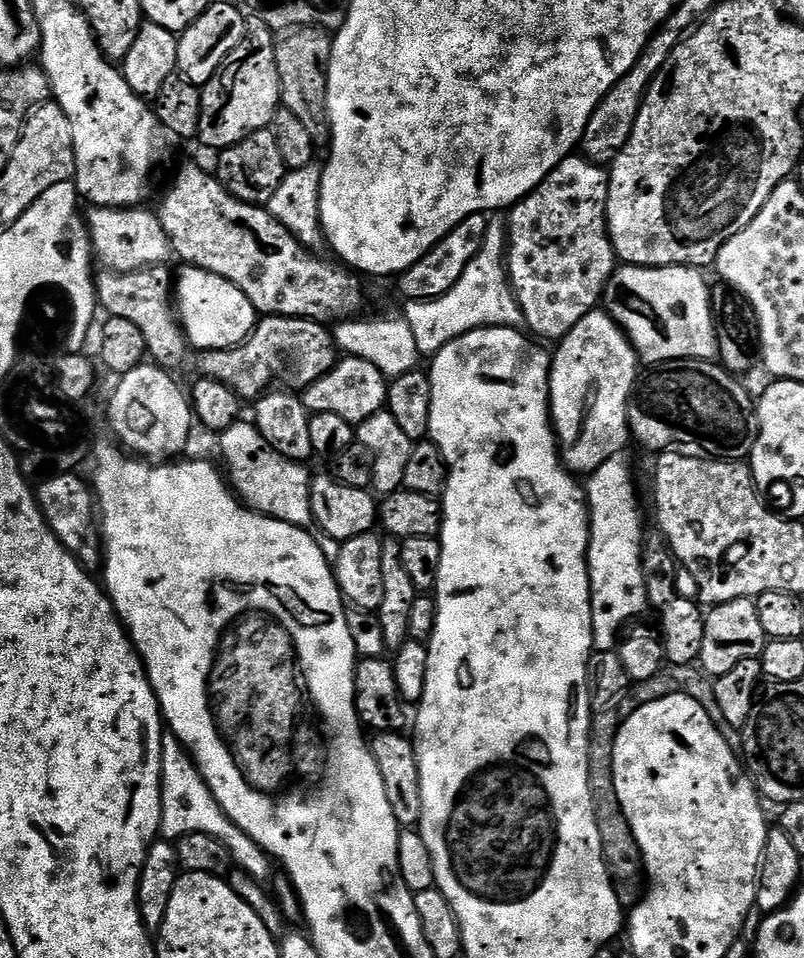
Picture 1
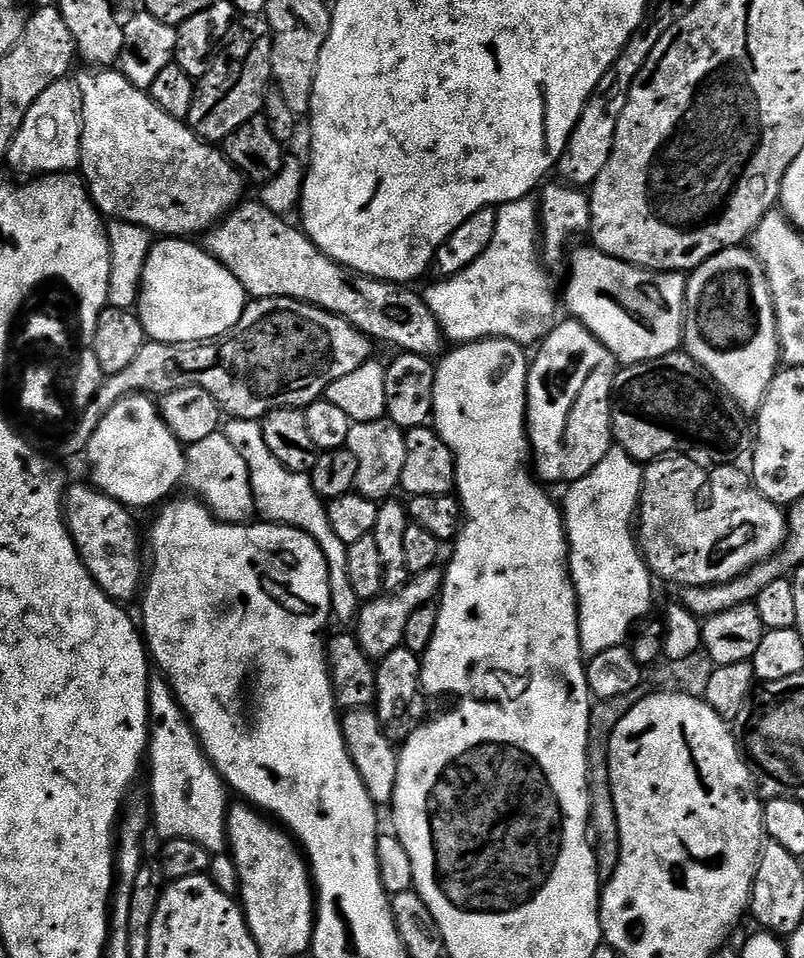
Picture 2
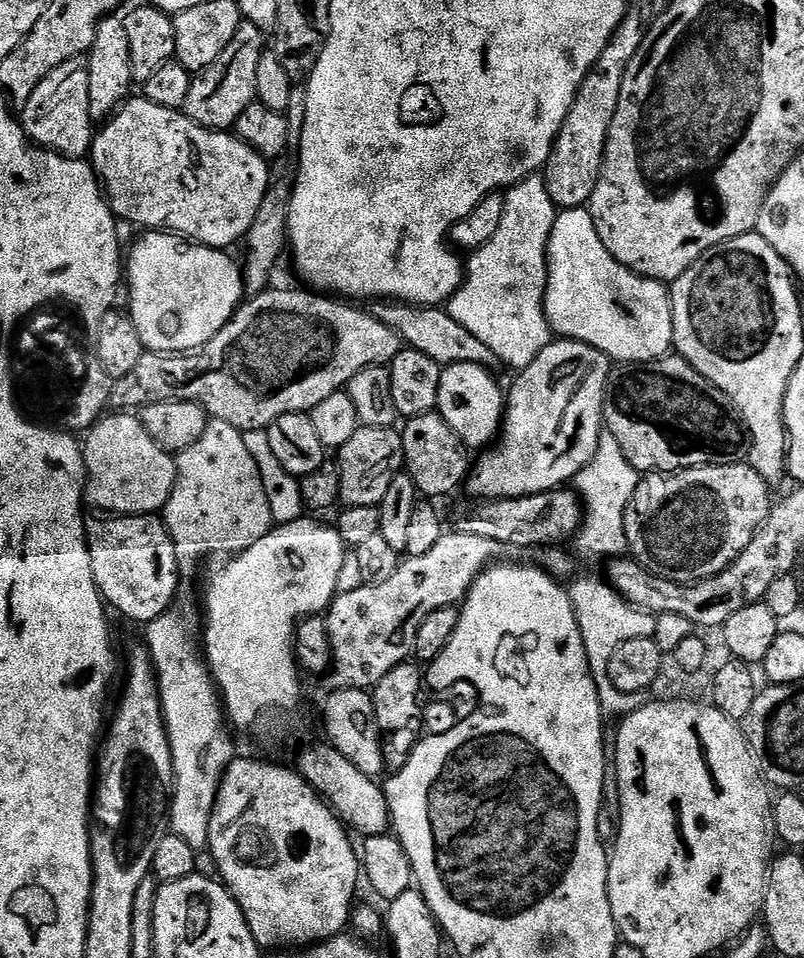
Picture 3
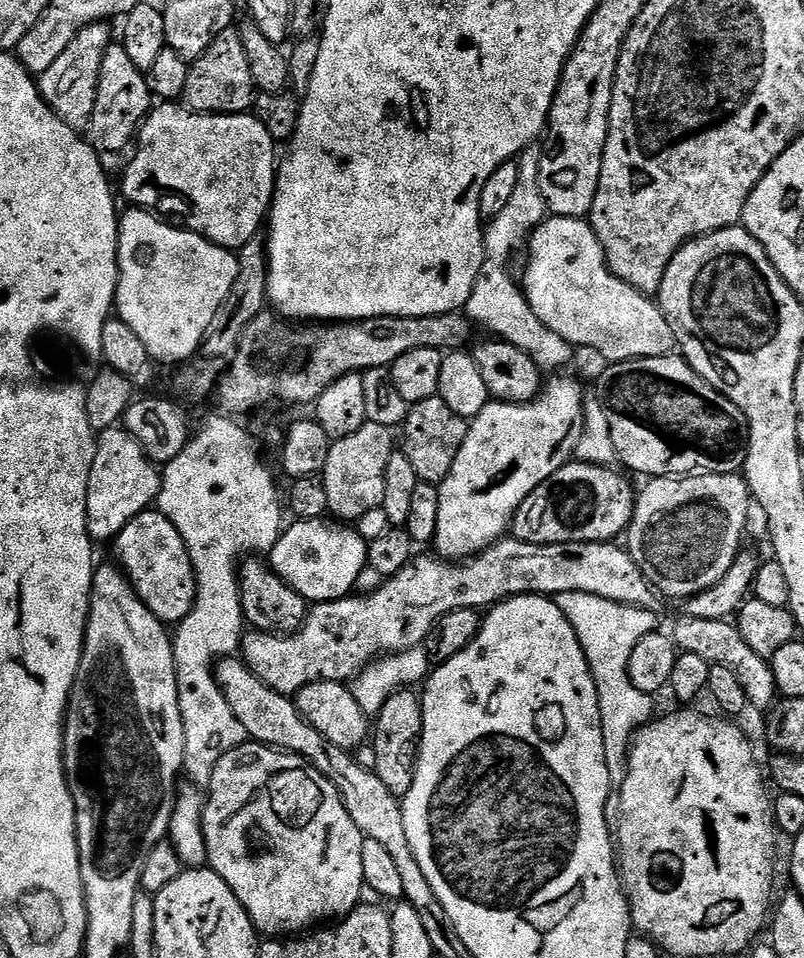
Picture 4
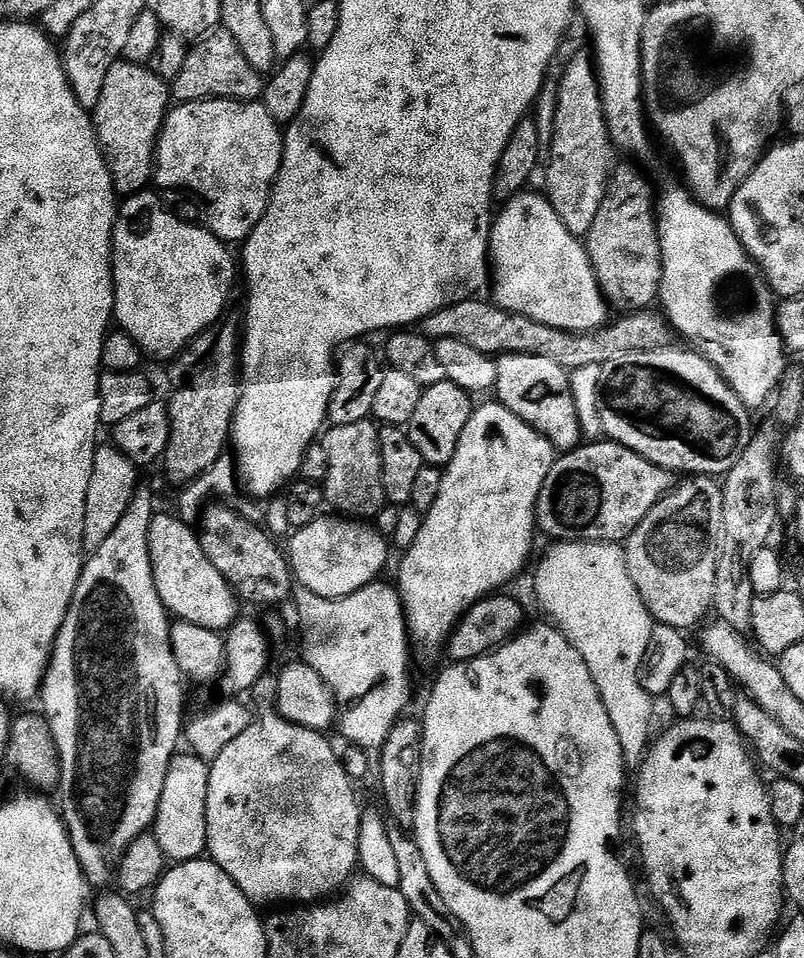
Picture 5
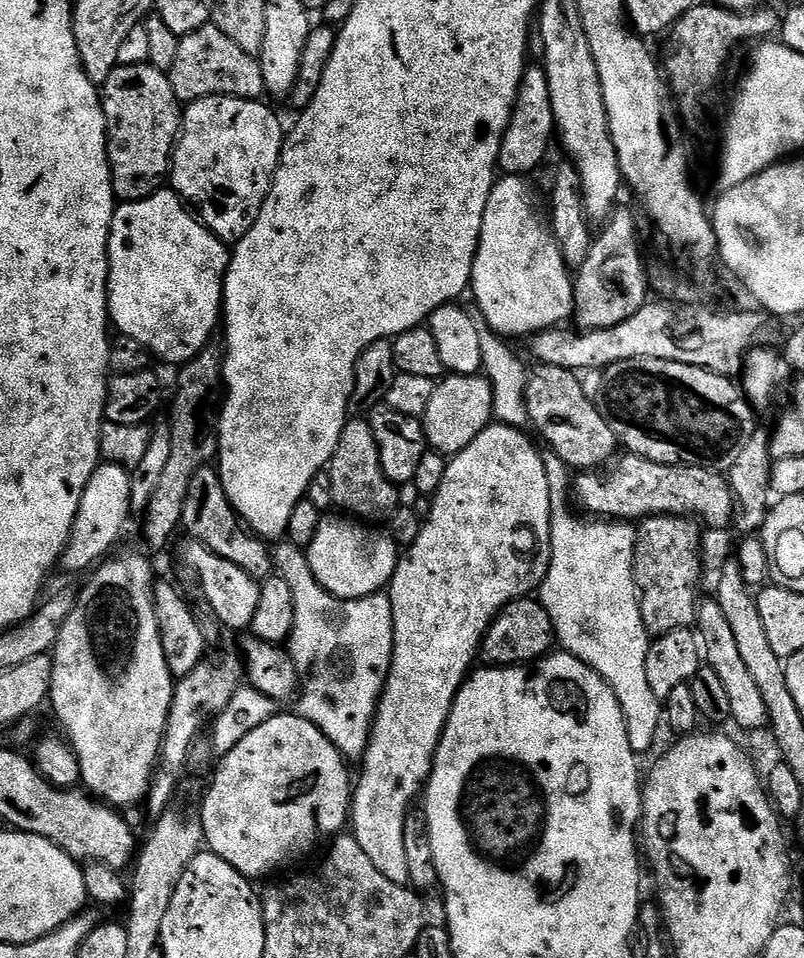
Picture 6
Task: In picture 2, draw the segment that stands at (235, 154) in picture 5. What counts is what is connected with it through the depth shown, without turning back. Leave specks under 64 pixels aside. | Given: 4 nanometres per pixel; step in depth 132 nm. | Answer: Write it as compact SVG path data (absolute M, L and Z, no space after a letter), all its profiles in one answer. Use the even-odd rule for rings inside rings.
M84 70L78 79L80 89L80 113L82 114L82 142L80 143L80 167L79 175L85 184L88 185L88 196L92 203L100 211L101 217L112 222L122 224L133 224L139 228L144 228L148 232L160 238L192 238L195 232L204 234L209 231L221 218L228 215L233 208L241 203L240 195L244 192L245 177L236 171L235 166L228 161L227 156L219 147L205 142L199 136L192 133L191 128L183 120L170 118L166 110L158 110L158 106L153 102L151 96L142 88L136 88L126 79L119 70Z

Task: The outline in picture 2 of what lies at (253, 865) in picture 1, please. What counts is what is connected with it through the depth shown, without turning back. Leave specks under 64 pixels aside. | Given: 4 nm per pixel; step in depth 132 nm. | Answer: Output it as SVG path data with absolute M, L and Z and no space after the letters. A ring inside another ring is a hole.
M160 674L153 675L148 682L146 760L152 763L150 812L154 817L154 832L161 836L161 841L186 838L198 842L198 846L207 852L223 853L228 848L229 789L204 753L204 747L171 686Z

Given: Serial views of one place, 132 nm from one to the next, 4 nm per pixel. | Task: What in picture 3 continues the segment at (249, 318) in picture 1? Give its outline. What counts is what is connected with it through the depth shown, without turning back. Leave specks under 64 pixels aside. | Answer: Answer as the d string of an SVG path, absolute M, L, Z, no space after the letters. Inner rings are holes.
M148 230L143 234L135 237L132 249L126 252L126 292L128 288L128 300L132 303L130 307L130 315L134 326L138 326L138 334L142 334L142 342L145 349L149 352L189 352L195 348L200 348L203 344L208 344L219 332L232 321L232 315L236 313L236 309L240 307L245 299L244 278L242 268L239 263L236 264L228 257L227 251L219 248L207 248L205 244L189 242L173 233L163 230Z

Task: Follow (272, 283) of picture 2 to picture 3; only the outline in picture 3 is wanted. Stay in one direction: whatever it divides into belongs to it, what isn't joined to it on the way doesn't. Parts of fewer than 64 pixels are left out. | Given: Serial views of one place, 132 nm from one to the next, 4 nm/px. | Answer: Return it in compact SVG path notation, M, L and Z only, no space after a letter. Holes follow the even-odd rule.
M376 302L371 305L372 315L380 319L394 334L398 334L407 347L434 358L441 366L449 364L480 364L491 369L497 363L494 350L485 346L466 326L458 326L447 310L440 306L417 306L403 302Z

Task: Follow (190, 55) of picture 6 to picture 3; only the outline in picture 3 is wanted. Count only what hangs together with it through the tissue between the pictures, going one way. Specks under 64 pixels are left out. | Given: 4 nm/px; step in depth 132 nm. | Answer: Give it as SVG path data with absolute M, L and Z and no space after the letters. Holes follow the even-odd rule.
M241 19L238 31L234 33L234 38L230 38L226 50L222 50L222 54L218 54L218 62L210 65L205 72L197 72L193 75L190 94L186 94L186 102L182 109L184 115L189 116L195 124L201 124L203 128L231 129L236 123L238 114L242 114L242 110L246 110L246 106L250 106L256 100L254 78L258 74L258 62L264 57L266 51L264 36L265 33L258 26L254 26L246 19Z

